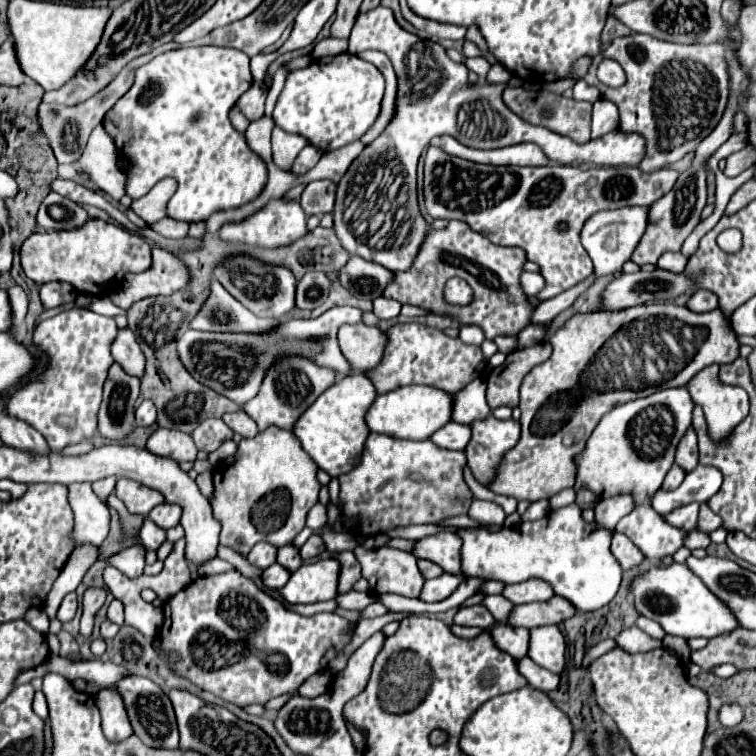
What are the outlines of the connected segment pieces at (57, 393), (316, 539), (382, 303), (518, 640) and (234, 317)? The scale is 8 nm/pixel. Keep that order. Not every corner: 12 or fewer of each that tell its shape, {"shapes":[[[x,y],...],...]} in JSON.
{"shapes":[[[88,309],[42,321],[50,369],[8,413],[56,451],[96,433],[114,361],[112,317]],[[312,537],[300,547],[304,561],[326,551],[322,537]],[[388,297],[374,299],[374,315],[378,319],[394,319],[400,303]],[[492,627],[494,643],[516,661],[528,657],[528,629]],[[218,281],[190,327],[262,331],[276,323],[252,315]]]}

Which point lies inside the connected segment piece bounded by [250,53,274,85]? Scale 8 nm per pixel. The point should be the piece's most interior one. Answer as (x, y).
(259, 64)

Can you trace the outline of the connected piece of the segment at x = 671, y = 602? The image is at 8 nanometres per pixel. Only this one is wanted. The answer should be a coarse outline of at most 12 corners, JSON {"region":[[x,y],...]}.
{"region":[[686,565],[632,583],[636,609],[666,633],[718,637],[740,627]]}

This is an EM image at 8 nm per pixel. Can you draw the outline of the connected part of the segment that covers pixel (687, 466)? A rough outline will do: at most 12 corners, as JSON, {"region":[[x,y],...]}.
{"region":[[688,429],[676,451],[676,465],[686,473],[698,465],[694,429]]}

